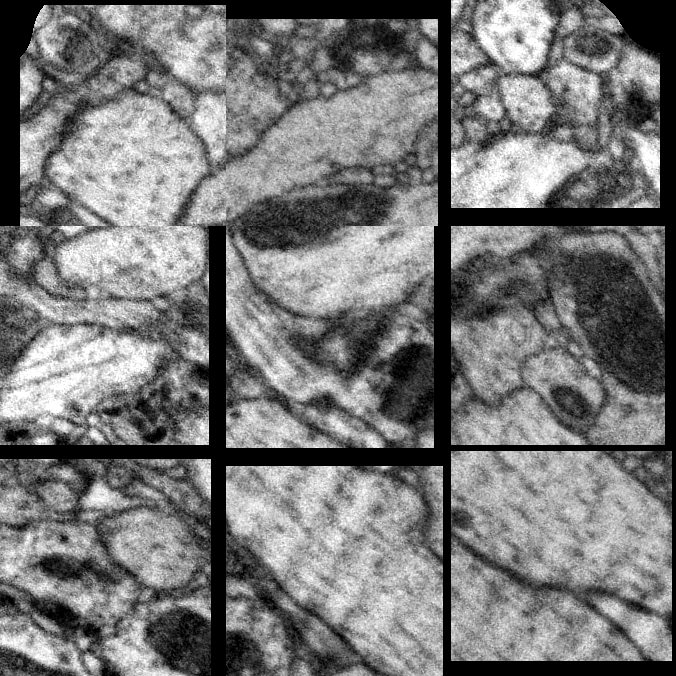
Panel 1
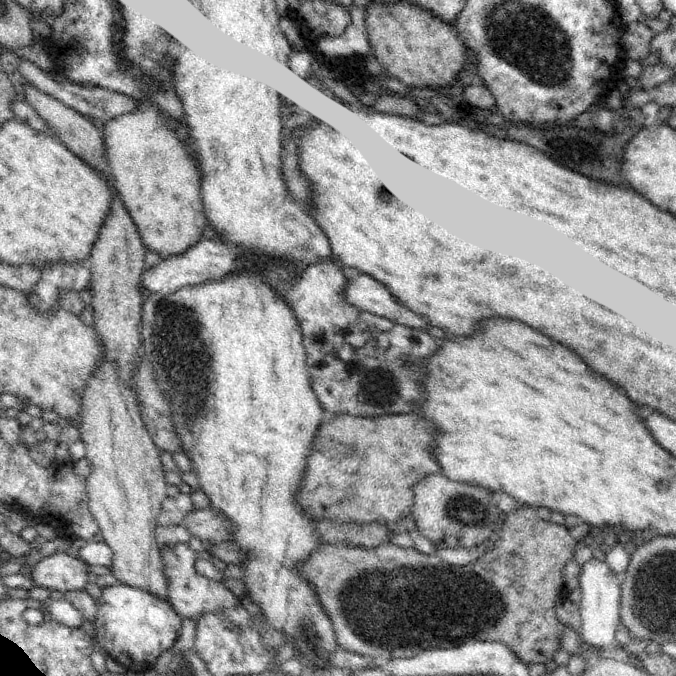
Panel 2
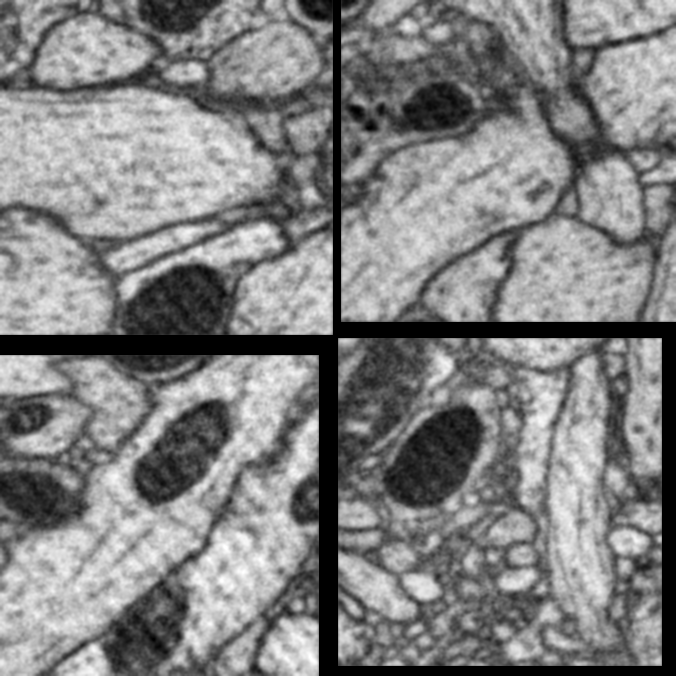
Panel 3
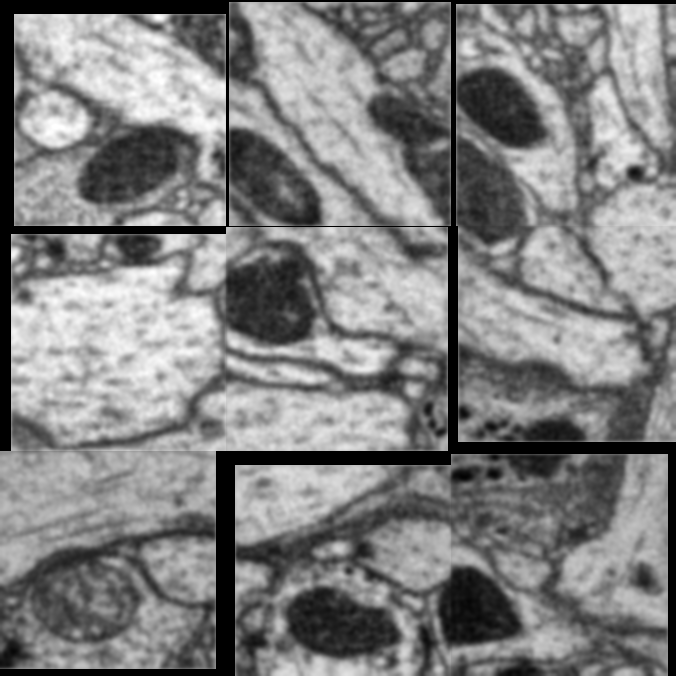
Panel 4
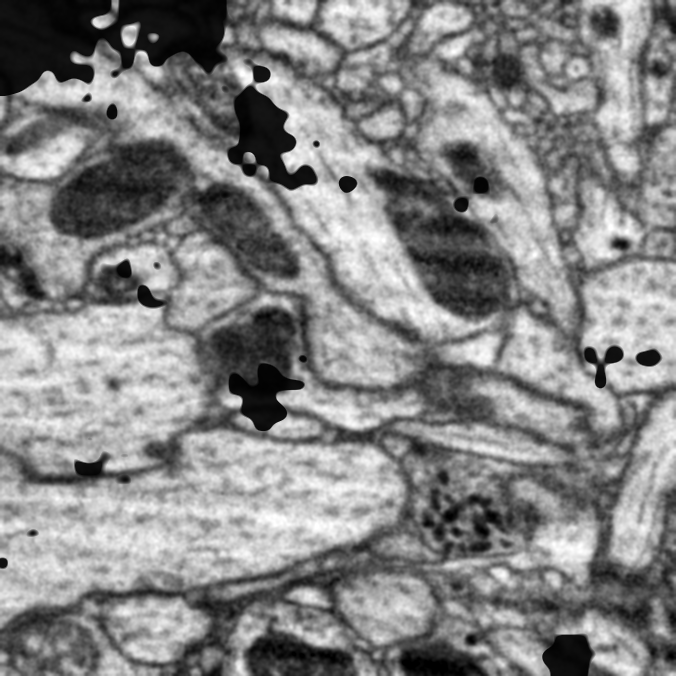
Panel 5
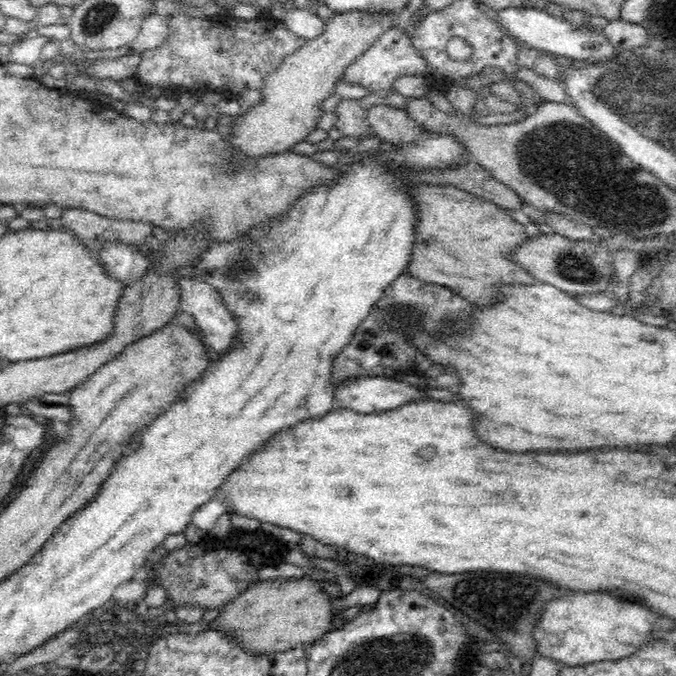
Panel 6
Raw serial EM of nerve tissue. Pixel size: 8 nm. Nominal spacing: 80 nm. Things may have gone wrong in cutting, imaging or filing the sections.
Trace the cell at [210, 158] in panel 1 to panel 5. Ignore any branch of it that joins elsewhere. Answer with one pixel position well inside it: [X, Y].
[605, 235]

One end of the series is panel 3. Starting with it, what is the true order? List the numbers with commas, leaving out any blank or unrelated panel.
3, 4, 5, 1, 2, 6

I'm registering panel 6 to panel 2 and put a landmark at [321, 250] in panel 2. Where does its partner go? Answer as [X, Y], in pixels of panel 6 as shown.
[321, 410]

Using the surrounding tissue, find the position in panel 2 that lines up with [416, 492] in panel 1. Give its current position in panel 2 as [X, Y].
[471, 336]

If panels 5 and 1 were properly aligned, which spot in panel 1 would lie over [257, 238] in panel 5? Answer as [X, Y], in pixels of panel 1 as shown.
[485, 296]

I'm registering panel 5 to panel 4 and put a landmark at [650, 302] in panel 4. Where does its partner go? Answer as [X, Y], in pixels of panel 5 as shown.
[620, 384]

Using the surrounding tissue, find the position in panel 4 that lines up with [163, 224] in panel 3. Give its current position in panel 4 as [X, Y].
[259, 390]

